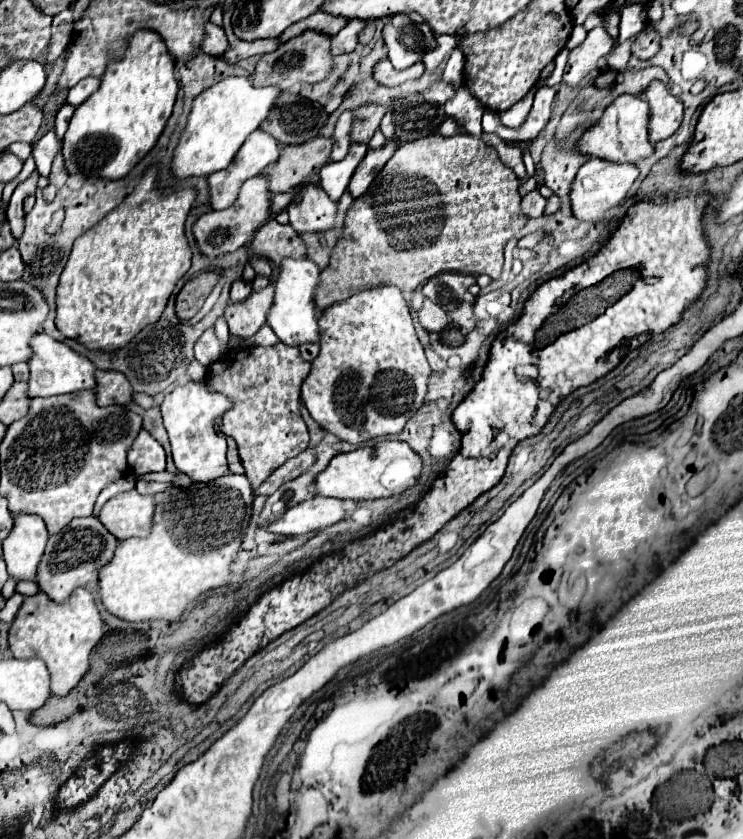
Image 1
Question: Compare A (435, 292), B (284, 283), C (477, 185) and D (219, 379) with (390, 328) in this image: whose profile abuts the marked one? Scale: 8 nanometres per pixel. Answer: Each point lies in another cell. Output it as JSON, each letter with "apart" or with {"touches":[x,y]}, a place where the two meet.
{"A":"apart","B":{"touches":[319,328]},"C":{"touches":[363,291]},"D":{"touches":[302,383]}}

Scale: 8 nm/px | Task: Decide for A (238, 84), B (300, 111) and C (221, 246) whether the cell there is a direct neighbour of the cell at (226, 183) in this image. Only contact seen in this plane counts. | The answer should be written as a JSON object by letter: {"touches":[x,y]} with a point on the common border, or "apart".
{"A":{"touches":[235,155]},"B":{"touches":[271,135]},"C":{"touches":[237,193]}}

